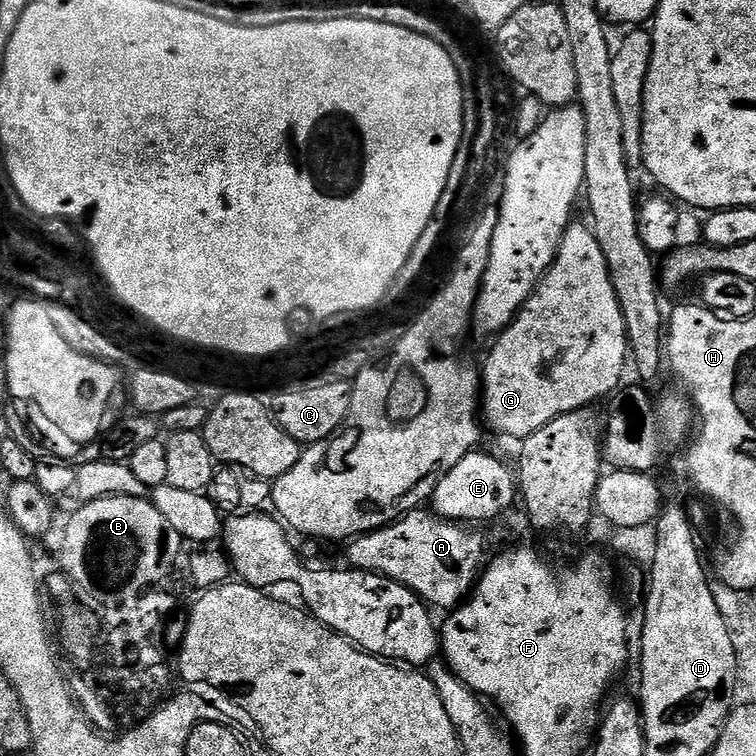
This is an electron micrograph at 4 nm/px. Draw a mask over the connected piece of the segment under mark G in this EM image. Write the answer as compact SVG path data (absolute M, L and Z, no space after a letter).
M578 220L569 223L564 231L562 242L556 251L555 262L547 270L547 274L540 280L538 287L532 292L530 298L521 308L520 313L515 316L512 323L495 337L492 349L488 352L488 357L482 363L482 420L496 432L501 432L504 436L517 436L523 438L534 434L546 426L547 422L560 417L564 413L570 413L574 409L589 407L594 401L605 396L609 397L619 389L620 375L624 367L624 362L629 357L630 349L628 346L628 331L625 329L625 318L618 304L617 292L612 286L612 279L609 276L609 268L606 266L605 255L602 254L601 246L597 238L592 233L591 227L587 223L580 223Z

